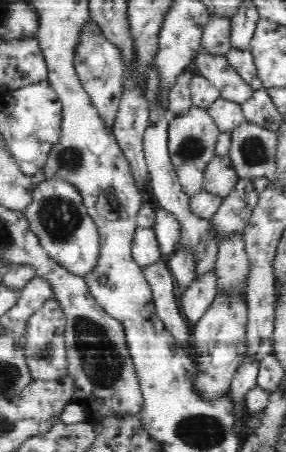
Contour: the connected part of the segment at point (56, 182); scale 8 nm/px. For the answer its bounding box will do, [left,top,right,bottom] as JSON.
[25,176,99,277]

